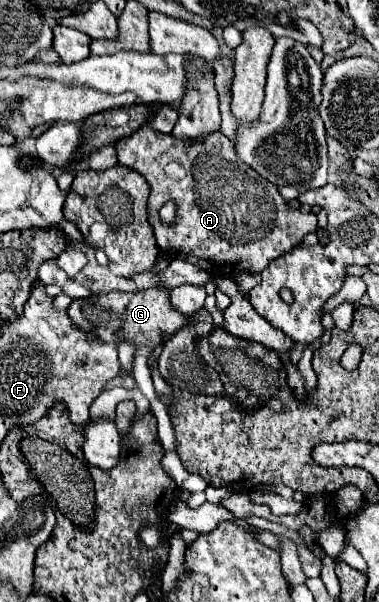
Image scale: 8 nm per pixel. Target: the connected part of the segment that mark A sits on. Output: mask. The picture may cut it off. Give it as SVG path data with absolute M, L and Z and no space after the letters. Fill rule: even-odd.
M141 127L141 129L137 129L135 133L131 133L129 137L123 137L123 139L119 139L117 143L115 143L115 147L117 147L117 157L119 157L119 163L123 165L123 167L129 167L129 169L133 169L133 171L137 171L139 175L143 175L145 177L145 181L149 183L149 187L151 187L151 195L149 195L149 223L153 225L153 231L155 231L155 237L157 237L157 245L159 245L159 249L161 249L161 253L163 255L167 255L169 259L183 259L183 261L187 261L187 263L193 263L193 265L201 265L201 269L203 271L207 271L211 277L235 277L237 273L241 273L241 271L249 271L249 273L261 273L273 259L277 259L279 255L283 255L283 253L287 253L287 251L291 251L293 247L297 247L299 243L301 243L301 239L307 235L307 233L311 233L311 231L317 231L317 217L315 217L315 213L301 213L299 209L291 209L291 205L281 197L281 193L277 191L277 187L273 185L273 183L267 183L267 179L263 179L257 171L253 171L251 167L247 167L243 161L239 161L237 159L237 155L235 155L235 149L233 149L233 143L223 135L223 133L211 133L207 139L203 139L203 141L191 141L191 143L183 143L183 141L179 141L179 139L175 139L173 135L165 135L165 133L159 133L159 131L155 131L155 129L151 129L151 127ZM169 161L179 161L185 169L187 169L187 177L183 179L183 181L173 181L173 179L169 179L167 175L165 175L165 165L169 163ZM167 201L173 201L175 203L175 207L177 207L177 213L175 213L175 221L173 223L163 223L161 219L159 219L159 209L167 203Z

